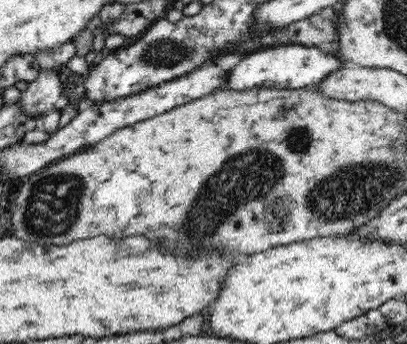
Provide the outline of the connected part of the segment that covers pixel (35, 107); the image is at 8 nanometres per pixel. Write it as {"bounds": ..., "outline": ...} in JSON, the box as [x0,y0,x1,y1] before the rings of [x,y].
{"bounds":[20,68,61,117],"outline":[[[43,68],[37,78],[28,83],[25,91],[21,92],[20,105],[26,108],[30,116],[40,117],[55,109],[55,102],[61,96],[61,79],[57,69]]]}

